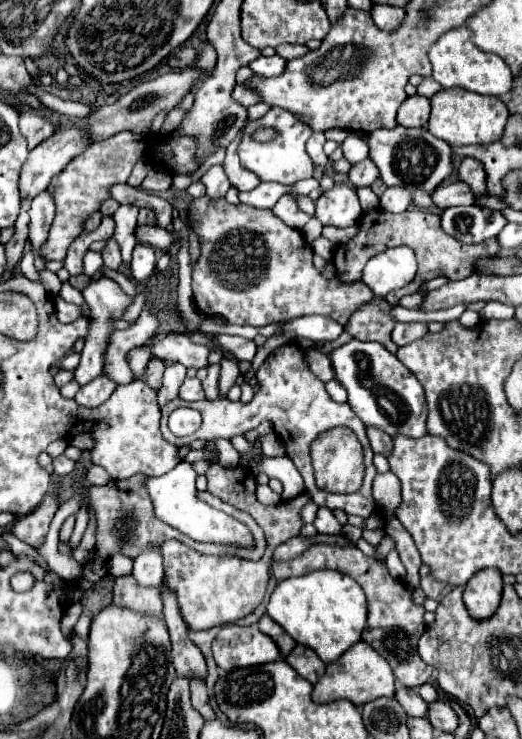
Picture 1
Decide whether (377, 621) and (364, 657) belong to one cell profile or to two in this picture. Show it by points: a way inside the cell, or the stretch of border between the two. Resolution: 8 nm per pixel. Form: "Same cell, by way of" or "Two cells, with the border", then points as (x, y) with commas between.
Two cells, with the border (361, 640), (365, 641), (368, 645), (371, 645), (371, 648), (374, 648), (388, 662), (388, 665), (390, 665), (392, 671), (394, 672), (396, 683)

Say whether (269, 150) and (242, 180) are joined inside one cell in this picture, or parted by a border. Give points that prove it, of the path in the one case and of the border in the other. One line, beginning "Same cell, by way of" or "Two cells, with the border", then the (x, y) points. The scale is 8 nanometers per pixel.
Two cells, with the border (245, 126), (243, 139), (241, 140), (240, 146), (237, 150), (239, 155), (239, 162), (244, 169), (251, 171), (253, 174), (256, 174), (261, 182)

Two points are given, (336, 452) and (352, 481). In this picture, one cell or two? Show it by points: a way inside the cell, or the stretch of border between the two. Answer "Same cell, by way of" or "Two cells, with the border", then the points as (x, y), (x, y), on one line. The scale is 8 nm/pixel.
Same cell, by way of (341, 466)

